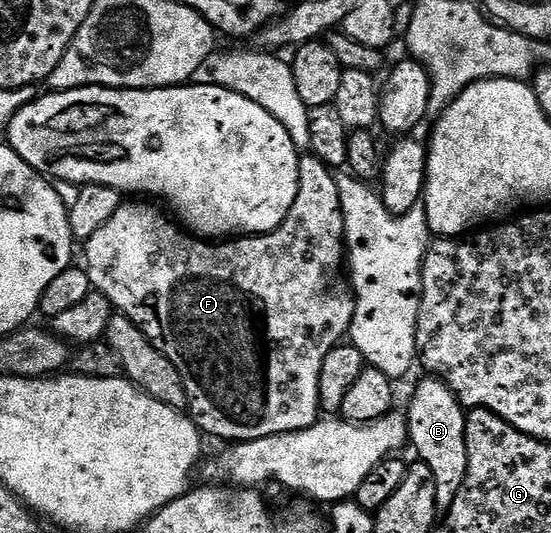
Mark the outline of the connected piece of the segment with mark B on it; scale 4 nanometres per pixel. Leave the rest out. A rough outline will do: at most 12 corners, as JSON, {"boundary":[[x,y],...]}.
{"boundary":[[424,377],[405,407],[407,436],[437,484],[437,511],[467,475],[465,408]]}

